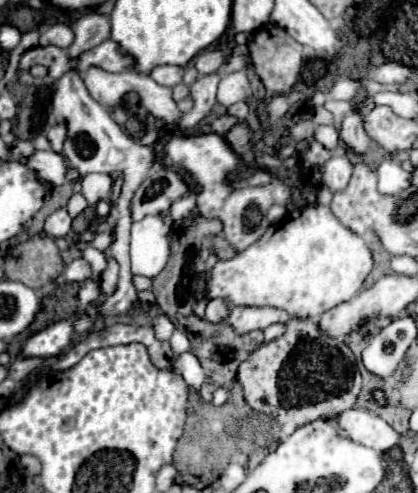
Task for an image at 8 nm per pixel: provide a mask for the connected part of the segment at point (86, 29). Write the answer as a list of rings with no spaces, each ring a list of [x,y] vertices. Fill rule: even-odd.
[[[87,13],[87,15],[79,17],[79,21],[73,23],[73,33],[75,33],[75,41],[67,49],[69,59],[77,59],[87,49],[93,49],[101,41],[109,39],[109,35],[111,35],[109,17],[97,15],[97,13]]]

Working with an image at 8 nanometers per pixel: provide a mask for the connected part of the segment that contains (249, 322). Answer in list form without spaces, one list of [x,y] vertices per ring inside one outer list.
[[[235,307],[233,319],[229,321],[237,333],[249,333],[253,329],[267,329],[273,323],[287,323],[289,313],[273,307]]]

